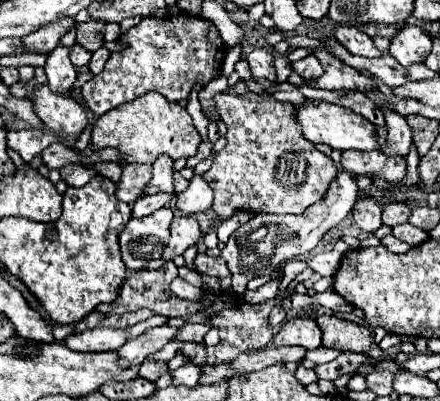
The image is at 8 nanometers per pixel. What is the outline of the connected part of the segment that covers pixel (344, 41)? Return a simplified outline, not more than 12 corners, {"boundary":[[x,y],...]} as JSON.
{"boundary":[[336,27],[336,39],[352,55],[382,57],[358,27]]}

